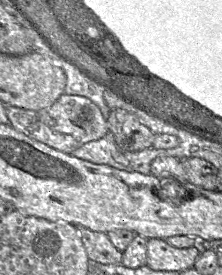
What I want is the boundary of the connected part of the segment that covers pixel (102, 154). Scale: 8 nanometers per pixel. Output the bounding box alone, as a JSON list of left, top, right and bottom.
[70,132,132,171]

